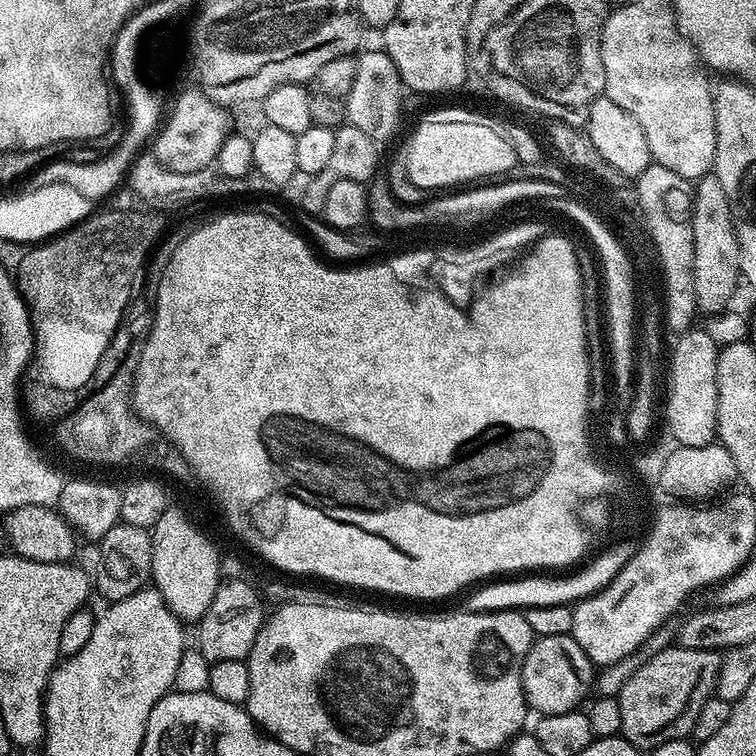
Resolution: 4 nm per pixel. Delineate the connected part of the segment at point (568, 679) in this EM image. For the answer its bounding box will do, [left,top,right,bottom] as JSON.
[522,635,594,716]

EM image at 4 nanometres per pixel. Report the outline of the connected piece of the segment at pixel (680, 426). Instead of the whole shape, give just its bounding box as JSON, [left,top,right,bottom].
[666,328,719,447]

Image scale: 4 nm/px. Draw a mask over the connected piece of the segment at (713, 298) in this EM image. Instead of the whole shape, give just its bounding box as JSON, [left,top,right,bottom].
[692,174,741,313]

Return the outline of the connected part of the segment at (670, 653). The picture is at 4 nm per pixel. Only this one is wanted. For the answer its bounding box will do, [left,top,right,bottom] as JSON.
[618,648,721,750]

